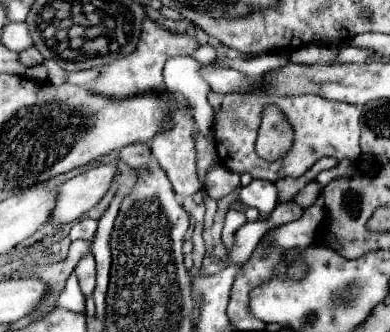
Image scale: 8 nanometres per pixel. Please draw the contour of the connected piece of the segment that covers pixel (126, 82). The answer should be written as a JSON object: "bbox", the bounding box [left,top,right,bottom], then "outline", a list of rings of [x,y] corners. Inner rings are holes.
{"bbox":[89,16,199,100],"outline":[[[145,16],[137,48],[133,52],[117,58],[117,60],[109,62],[109,64],[97,66],[99,76],[89,86],[89,90],[93,94],[99,94],[99,96],[105,96],[105,98],[111,98],[111,100],[125,100],[125,98],[133,98],[133,96],[141,96],[141,94],[163,96],[167,92],[165,82],[163,82],[165,62],[169,58],[175,58],[175,56],[193,56],[193,52],[197,48],[199,48],[199,42],[195,38],[191,38],[189,34],[171,32],[171,30],[159,26],[149,16]]]}

